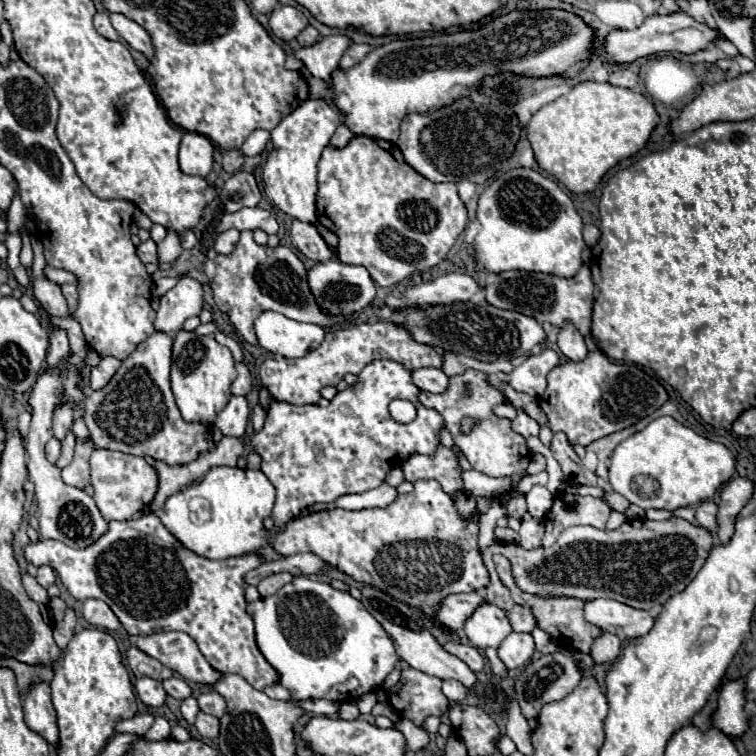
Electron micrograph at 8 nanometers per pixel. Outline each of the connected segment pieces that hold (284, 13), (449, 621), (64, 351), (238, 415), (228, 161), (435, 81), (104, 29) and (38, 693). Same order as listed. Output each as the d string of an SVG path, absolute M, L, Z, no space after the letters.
M281 5L269 13L269 29L281 41L293 41L305 27L307 27L307 17L295 7Z
M457 593L457 595L447 595L441 601L441 607L437 609L437 615L433 615L433 619L447 627L447 629L461 629L465 619L475 611L477 605L481 605L485 601L483 595L479 593Z
M63 329L53 331L51 333L51 347L47 353L47 363L45 367L53 367L53 363L61 363L61 359L65 359L65 355L69 355L69 341Z
M231 395L229 403L219 411L215 419L215 427L229 437L243 437L247 423L249 423L249 405L245 397L235 397Z
M231 149L231 151L225 151L223 153L223 161L221 161L221 167L227 171L227 173L237 173L243 165L243 155L237 151L237 149Z
M547 9L547 11L513 11L503 17L493 19L477 31L461 33L441 33L423 39L397 39L375 47L365 55L365 59L351 69L333 71L333 83L325 83L317 77L307 77L309 99L325 99L333 105L343 125L355 135L365 135L373 139L383 139L395 143L399 137L399 125L407 113L431 113L443 105L449 105L461 97L469 95L469 89L477 89L485 75L495 75L501 71L513 71L517 75L565 75L575 77L589 63L593 31L573 13Z
M97 13L97 15L93 17L93 25L95 25L95 31L97 31L99 35L103 35L105 39L111 39L111 41L117 41L117 39L119 39L119 33L113 29L107 13Z
M47 681L31 683L23 701L25 723L37 731L47 743L57 745L57 719L51 703L51 687Z

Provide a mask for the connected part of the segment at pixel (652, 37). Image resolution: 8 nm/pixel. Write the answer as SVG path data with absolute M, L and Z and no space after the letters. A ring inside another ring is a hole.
M673 13L673 15L651 15L643 21L641 27L633 31L611 31L605 39L605 59L609 63L633 63L635 59L657 55L657 53L695 53L705 45L713 43L717 33L703 23L697 23L687 13Z

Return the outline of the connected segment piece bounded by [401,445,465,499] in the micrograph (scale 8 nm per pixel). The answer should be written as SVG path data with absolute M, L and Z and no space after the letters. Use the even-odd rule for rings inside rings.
M439 445L435 457L411 455L403 463L401 469L409 483L415 483L421 479L433 479L453 499L459 491L465 491L463 479L461 479L461 465L459 465L455 453L451 449L445 449L443 445Z

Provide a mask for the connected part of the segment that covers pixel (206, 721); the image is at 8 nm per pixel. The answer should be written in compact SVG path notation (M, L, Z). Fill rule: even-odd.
M199 713L195 719L195 727L201 737L205 739L215 739L219 735L219 719L207 713Z

